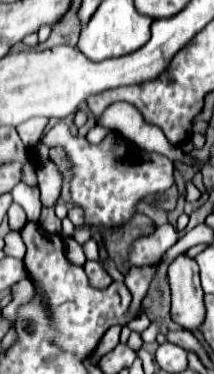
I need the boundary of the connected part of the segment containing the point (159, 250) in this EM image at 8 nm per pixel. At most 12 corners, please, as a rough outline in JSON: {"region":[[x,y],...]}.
{"region":[[172,224],[138,238],[130,250],[132,266],[156,262],[178,240]]}

